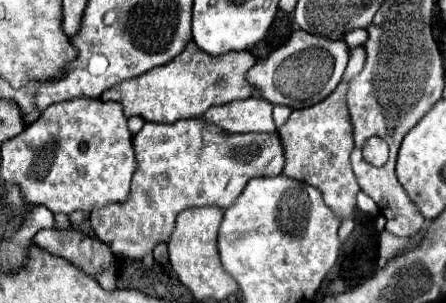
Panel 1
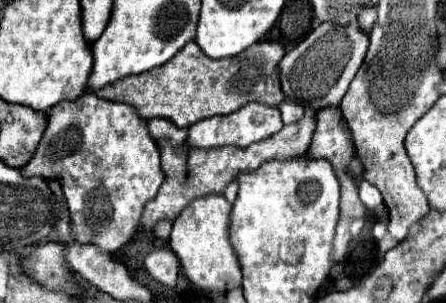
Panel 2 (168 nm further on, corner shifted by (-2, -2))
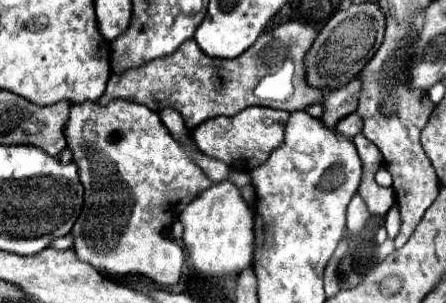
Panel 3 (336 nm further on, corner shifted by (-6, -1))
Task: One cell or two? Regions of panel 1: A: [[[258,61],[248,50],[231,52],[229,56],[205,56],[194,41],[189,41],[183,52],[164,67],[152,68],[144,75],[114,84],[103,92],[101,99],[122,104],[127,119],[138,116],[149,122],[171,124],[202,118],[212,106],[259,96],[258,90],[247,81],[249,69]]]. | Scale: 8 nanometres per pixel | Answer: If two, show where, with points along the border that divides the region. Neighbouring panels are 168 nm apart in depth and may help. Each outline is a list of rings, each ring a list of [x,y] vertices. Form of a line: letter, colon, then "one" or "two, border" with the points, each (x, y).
A: one

